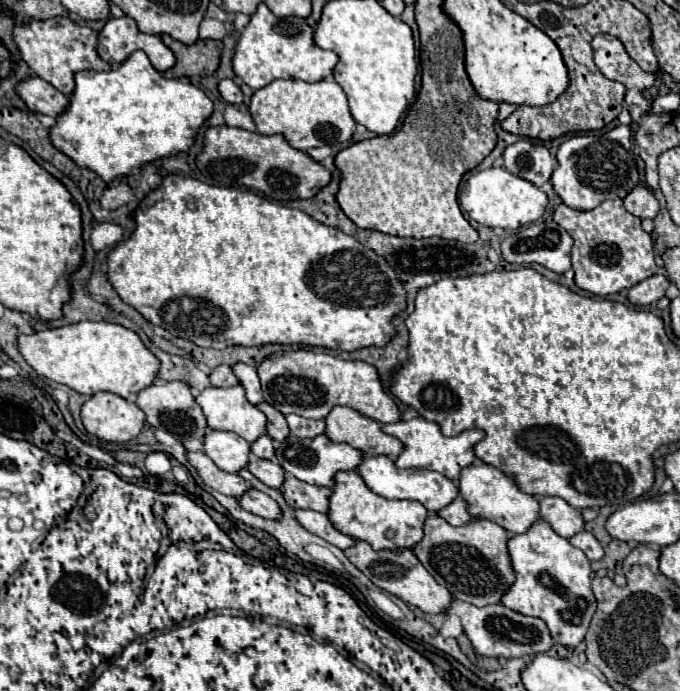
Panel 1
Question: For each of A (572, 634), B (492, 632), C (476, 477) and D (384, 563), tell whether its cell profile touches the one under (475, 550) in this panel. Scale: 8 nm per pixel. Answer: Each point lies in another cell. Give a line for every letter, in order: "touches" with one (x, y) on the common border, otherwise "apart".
A: touches (511, 567)
B: touches (473, 603)
C: touches (496, 523)
D: touches (431, 574)

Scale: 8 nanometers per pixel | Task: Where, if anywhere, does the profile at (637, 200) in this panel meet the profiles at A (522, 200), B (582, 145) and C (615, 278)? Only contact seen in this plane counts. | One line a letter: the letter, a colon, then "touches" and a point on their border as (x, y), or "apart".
A: apart
B: touches (631, 190)
C: touches (629, 211)

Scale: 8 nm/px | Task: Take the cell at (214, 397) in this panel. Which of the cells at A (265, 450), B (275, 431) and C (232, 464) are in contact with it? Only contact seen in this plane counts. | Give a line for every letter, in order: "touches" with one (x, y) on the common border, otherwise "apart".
A: touches (258, 437)
B: touches (265, 417)
C: touches (231, 431)

